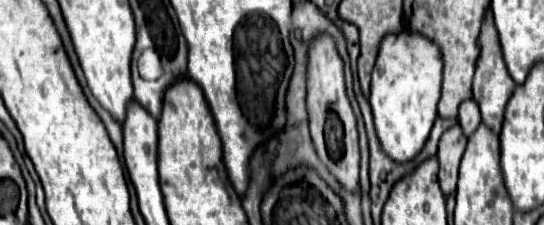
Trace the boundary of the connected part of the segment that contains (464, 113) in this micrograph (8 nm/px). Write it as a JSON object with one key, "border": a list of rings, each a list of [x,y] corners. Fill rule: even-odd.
{"border":[[[465,100],[459,106],[459,124],[465,132],[465,136],[471,136],[471,132],[481,124],[481,114],[479,114],[479,106],[473,100]]]}

